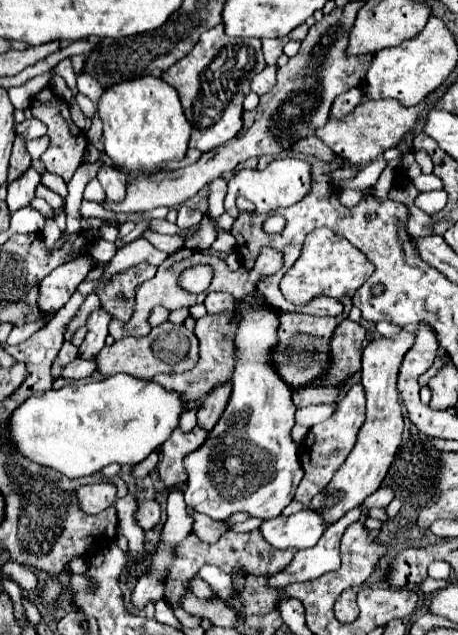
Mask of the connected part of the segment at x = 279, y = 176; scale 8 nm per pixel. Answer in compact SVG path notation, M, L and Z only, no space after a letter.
M286 157L286 159L276 159L268 165L268 169L242 169L238 171L230 181L228 181L228 193L224 199L224 207L226 213L232 217L238 217L238 209L236 209L236 199L238 197L246 197L256 205L258 213L268 213L274 211L278 207L290 207L294 203L298 203L312 187L312 173L310 173L310 163L304 159L294 159L294 157Z

